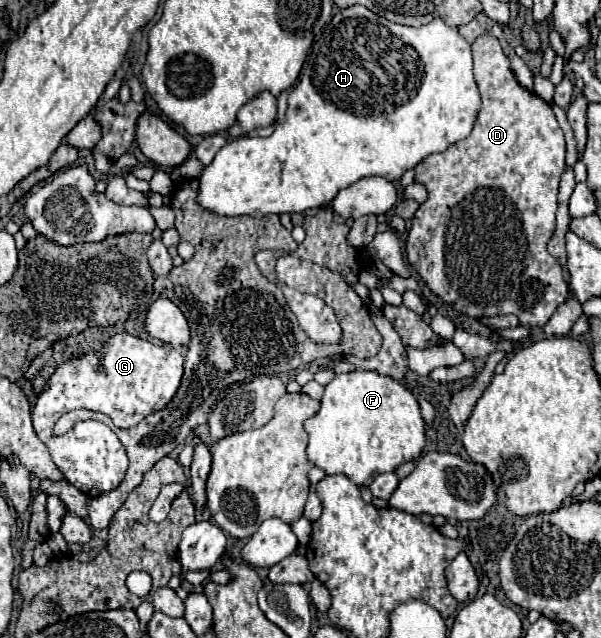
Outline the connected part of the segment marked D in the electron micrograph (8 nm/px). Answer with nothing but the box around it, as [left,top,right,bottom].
[406,35,568,327]

